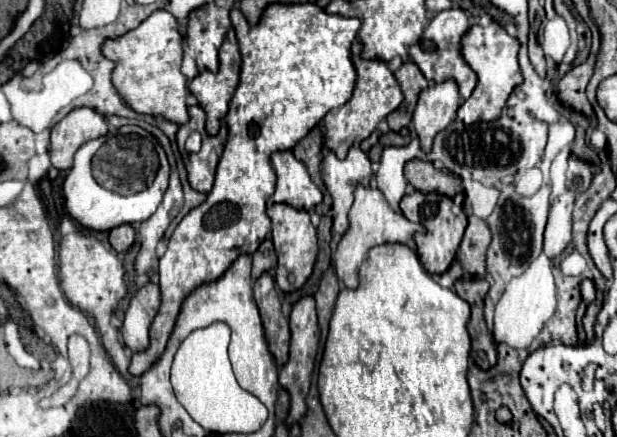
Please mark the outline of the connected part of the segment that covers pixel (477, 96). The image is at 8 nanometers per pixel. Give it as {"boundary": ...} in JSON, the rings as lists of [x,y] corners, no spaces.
{"boundary":[[[491,21],[487,27],[471,25],[471,29],[461,39],[461,53],[465,63],[477,73],[477,87],[473,89],[471,97],[459,107],[457,115],[465,125],[477,123],[477,121],[495,121],[501,115],[501,109],[505,107],[511,91],[523,83],[517,53],[519,53],[519,41],[503,29],[503,25]]]}

